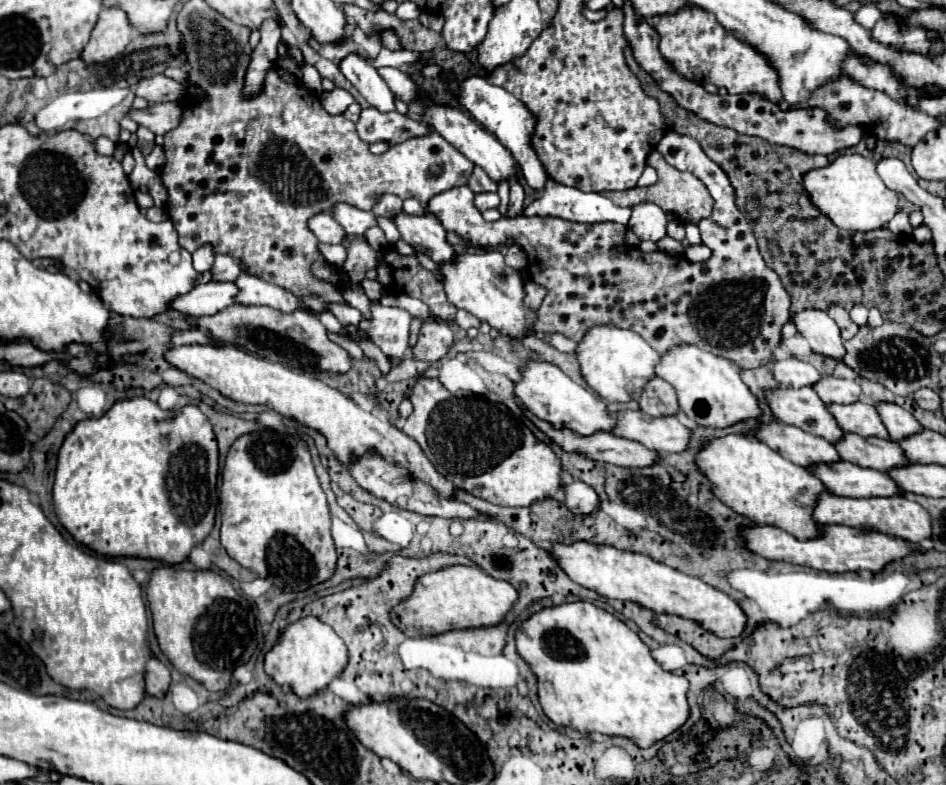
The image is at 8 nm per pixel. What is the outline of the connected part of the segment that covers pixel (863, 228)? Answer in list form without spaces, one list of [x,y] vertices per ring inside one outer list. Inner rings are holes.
[[[839,154],[825,168],[815,168],[803,174],[801,180],[813,206],[817,206],[837,228],[849,232],[867,232],[885,228],[899,212],[899,194],[889,190],[875,172],[875,164],[857,154]]]

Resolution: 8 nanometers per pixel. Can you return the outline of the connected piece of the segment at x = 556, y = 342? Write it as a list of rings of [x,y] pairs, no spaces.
[[[553,334],[553,336],[549,336],[549,342],[551,342],[557,350],[567,352],[567,354],[575,354],[575,350],[577,350],[577,344],[575,344],[573,340],[561,336],[561,334]]]

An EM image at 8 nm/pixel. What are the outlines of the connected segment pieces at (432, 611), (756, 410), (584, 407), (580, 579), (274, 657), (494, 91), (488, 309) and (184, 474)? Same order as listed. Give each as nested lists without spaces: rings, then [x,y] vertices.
[[[477,566],[443,568],[441,572],[431,572],[417,580],[413,596],[393,608],[393,622],[409,638],[437,636],[449,630],[489,628],[505,620],[517,596],[519,592],[509,582],[497,580]]]
[[[681,344],[671,348],[667,354],[663,354],[661,364],[657,364],[657,376],[675,388],[681,410],[699,426],[727,428],[739,422],[757,420],[763,414],[757,396],[741,380],[739,368],[731,360],[705,352],[697,346]]]
[[[529,362],[521,372],[523,380],[515,384],[517,398],[531,414],[549,422],[553,428],[567,428],[579,436],[591,436],[595,432],[613,432],[613,428],[617,426],[615,416],[611,416],[607,410],[607,402],[599,400],[587,388],[573,382],[557,366],[545,362]]]
[[[587,542],[551,544],[547,552],[559,562],[559,566],[573,582],[595,590],[603,598],[631,600],[655,614],[675,614],[689,618],[719,638],[737,638],[745,630],[747,614],[741,610],[735,598],[695,576],[673,570],[645,554],[623,552],[611,546],[595,546]]]
[[[303,618],[281,634],[277,646],[265,656],[265,672],[279,684],[291,686],[299,698],[309,698],[325,690],[347,666],[347,646],[337,632],[317,618]]]
[[[483,76],[465,78],[461,82],[455,98],[473,116],[475,122],[479,122],[487,132],[495,134],[499,138],[499,142],[513,152],[515,160],[519,162],[519,166],[523,170],[523,176],[525,176],[529,188],[541,192],[545,188],[547,176],[545,176],[545,170],[541,168],[541,162],[537,160],[537,156],[533,156],[533,148],[529,144],[529,136],[533,136],[533,116],[529,116],[529,110],[521,104],[521,100],[517,100],[511,92],[505,92],[505,88],[491,86]]]
[[[489,250],[485,254],[461,254],[455,264],[441,266],[445,274],[445,292],[449,300],[481,322],[487,322],[499,334],[509,336],[511,340],[527,338],[533,334],[533,326],[537,324],[537,310],[531,310],[523,304],[525,286],[519,270],[505,264],[503,254],[497,250]]]
[[[131,398],[131,400],[115,402],[111,406],[111,410],[107,414],[103,414],[101,418],[81,420],[73,428],[73,432],[65,438],[65,442],[61,446],[61,452],[59,452],[59,460],[57,460],[53,502],[55,502],[57,518],[63,524],[63,528],[79,544],[87,546],[89,550],[93,550],[97,554],[103,554],[103,556],[111,556],[111,558],[121,558],[121,556],[151,558],[151,560],[159,560],[159,562],[165,562],[165,564],[173,566],[173,564],[181,564],[189,556],[191,548],[199,546],[215,526],[217,470],[219,470],[219,466],[217,466],[217,440],[213,436],[213,430],[211,430],[211,424],[209,424],[207,416],[197,406],[185,406],[179,412],[175,412],[175,416],[171,416],[169,420],[163,420],[163,412],[155,402],[151,402],[149,398]]]

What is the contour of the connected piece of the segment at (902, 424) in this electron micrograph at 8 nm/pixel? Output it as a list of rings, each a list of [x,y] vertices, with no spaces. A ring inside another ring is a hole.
[[[883,402],[883,404],[877,404],[877,410],[885,428],[889,430],[891,440],[905,440],[913,434],[923,432],[923,426],[915,420],[915,416],[897,404]]]

